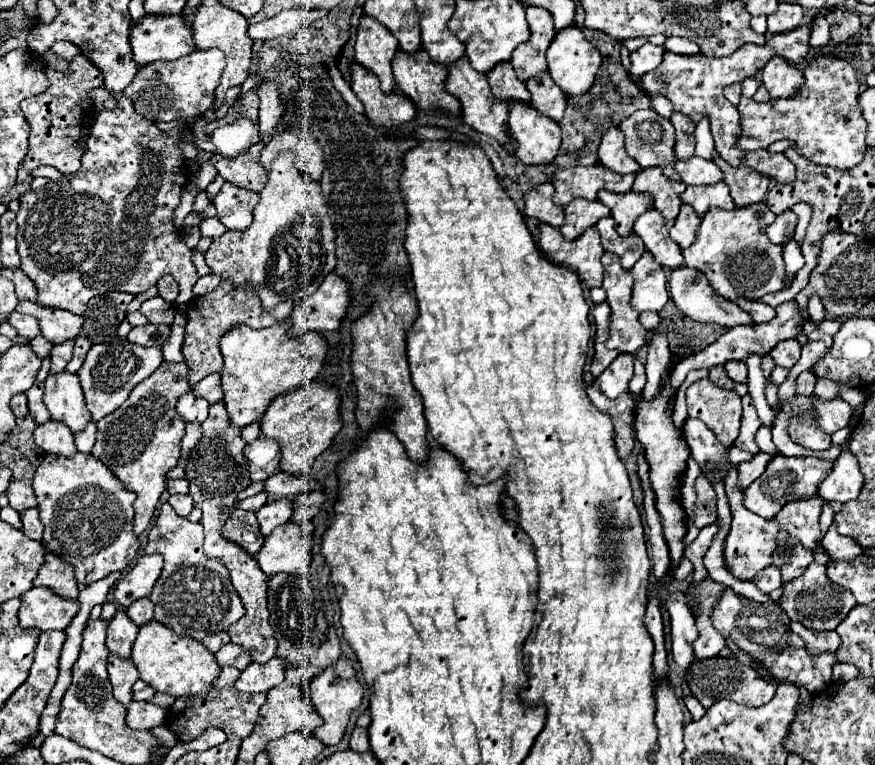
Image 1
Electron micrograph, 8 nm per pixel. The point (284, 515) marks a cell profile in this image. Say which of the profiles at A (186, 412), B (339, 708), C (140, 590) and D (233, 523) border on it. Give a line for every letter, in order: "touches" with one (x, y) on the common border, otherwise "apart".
A: apart
B: apart
C: apart
D: touches (259, 526)

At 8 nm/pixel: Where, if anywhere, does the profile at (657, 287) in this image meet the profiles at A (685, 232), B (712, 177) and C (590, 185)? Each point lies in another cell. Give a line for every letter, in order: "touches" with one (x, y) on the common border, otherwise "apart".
A: apart
B: apart
C: apart

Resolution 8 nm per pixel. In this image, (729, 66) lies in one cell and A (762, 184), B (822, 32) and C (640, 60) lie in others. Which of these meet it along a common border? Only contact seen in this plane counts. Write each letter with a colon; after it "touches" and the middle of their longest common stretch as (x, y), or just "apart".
A: touches (744, 165)
B: touches (810, 32)
C: touches (656, 67)

